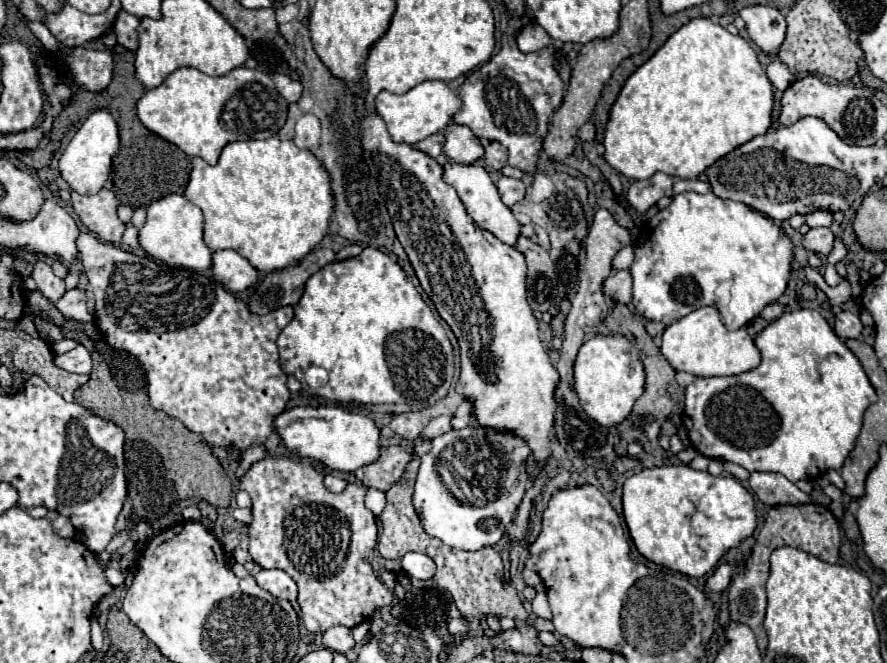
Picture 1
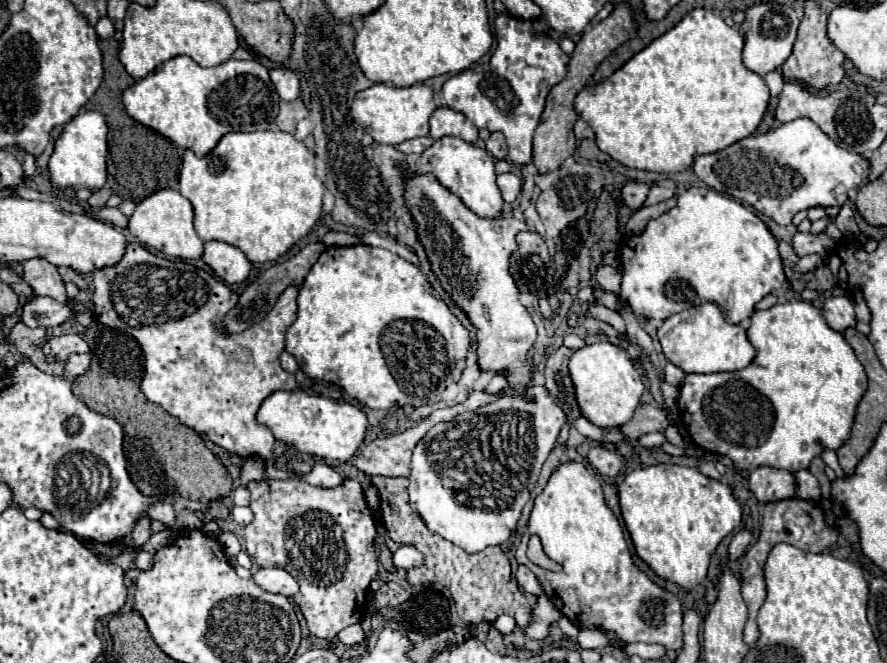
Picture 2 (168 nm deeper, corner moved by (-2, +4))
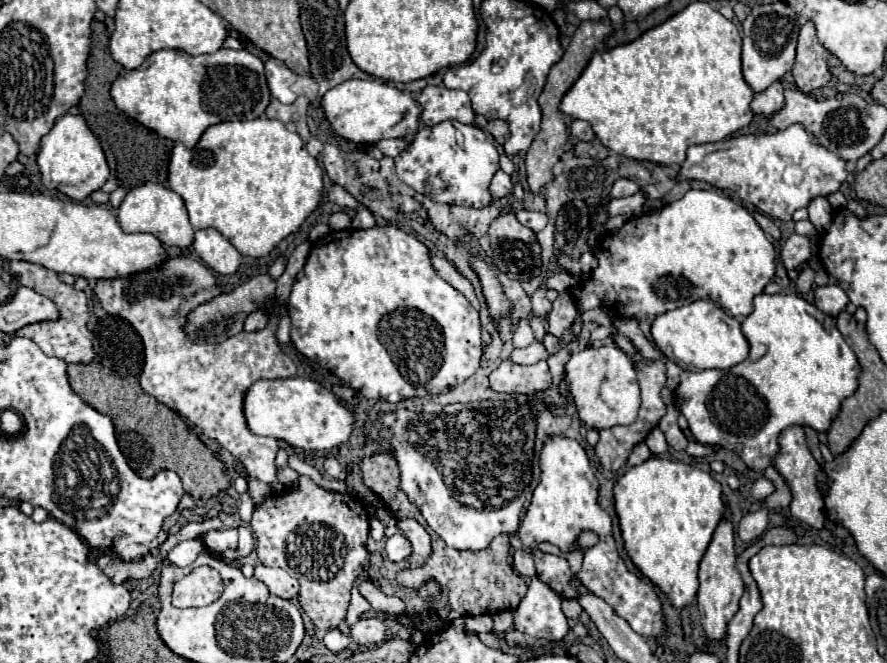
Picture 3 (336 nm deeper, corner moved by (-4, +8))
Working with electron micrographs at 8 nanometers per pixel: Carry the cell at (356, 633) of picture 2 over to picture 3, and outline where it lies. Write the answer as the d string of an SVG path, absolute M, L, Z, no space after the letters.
M360 619L352 629L350 629L352 641L356 641L360 647L370 647L370 645L380 645L386 641L386 625L380 619Z

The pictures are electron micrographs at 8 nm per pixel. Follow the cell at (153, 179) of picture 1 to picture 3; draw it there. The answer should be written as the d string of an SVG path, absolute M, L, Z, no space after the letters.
M92 21L92 49L88 57L88 77L84 81L84 97L78 101L78 113L84 115L88 127L96 133L110 167L122 187L132 189L146 181L150 183L166 183L168 177L168 157L172 151L172 141L158 137L154 131L146 129L144 125L136 123L134 119L126 117L122 111L116 109L114 101L110 99L110 83L122 73L122 65L118 65L108 53L108 33L102 21Z

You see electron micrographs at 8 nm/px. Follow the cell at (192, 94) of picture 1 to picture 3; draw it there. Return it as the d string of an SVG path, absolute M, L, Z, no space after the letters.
M162 49L150 53L144 63L138 69L128 71L126 75L120 75L114 79L110 87L110 95L120 111L124 111L128 117L140 121L140 125L156 131L160 137L170 141L180 141L188 149L192 149L202 133L216 123L222 121L244 121L244 119L258 119L264 115L268 103L270 103L270 91L264 77L264 63L248 53L246 49L218 49L210 55L198 55L192 57L178 49Z

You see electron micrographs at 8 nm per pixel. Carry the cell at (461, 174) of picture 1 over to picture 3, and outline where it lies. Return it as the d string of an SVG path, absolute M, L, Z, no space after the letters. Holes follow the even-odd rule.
M448 119L432 127L422 127L408 143L408 149L394 157L394 163L398 177L408 187L436 203L464 205L474 209L482 209L492 203L488 185L498 171L498 151L490 141L490 135L476 125L464 125ZM456 129L464 133L464 147L456 143Z

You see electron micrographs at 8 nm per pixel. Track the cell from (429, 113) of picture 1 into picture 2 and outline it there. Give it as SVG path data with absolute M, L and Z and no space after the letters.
M376 83L370 89L364 89L356 95L352 103L352 115L360 127L366 127L374 141L400 145L402 141L428 135L430 131L430 113L434 113L436 101L432 87L418 83L412 87L392 87L386 83Z

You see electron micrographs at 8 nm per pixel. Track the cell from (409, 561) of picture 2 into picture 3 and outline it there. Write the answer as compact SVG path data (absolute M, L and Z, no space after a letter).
M396 533L392 535L388 541L386 541L386 553L388 553L388 559L394 561L394 563L402 563L404 559L408 559L412 547L408 545L408 539L402 535L402 533Z

